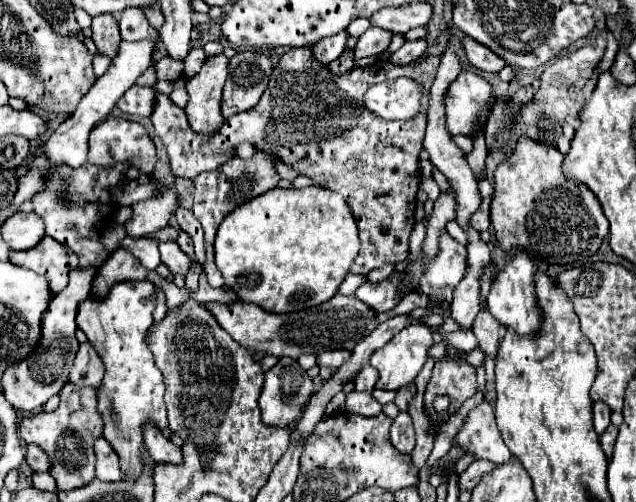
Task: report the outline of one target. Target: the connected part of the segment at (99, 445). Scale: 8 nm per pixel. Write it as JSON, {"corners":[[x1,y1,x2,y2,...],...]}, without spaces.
{"corners":[[102,437,96,439,94,443,94,453,96,453,96,479,104,481,104,483,112,483,112,481,120,481,122,473,120,473,120,465,116,461,116,453,112,453,108,441,104,441]]}

